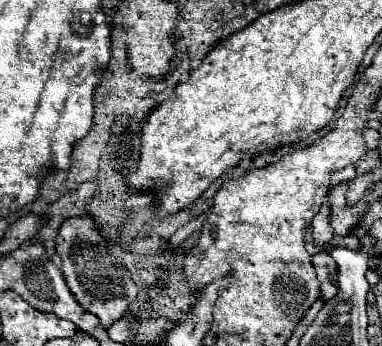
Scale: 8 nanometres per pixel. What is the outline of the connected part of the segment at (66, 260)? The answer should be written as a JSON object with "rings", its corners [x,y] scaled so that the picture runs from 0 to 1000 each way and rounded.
{"rings":[[[241,621],[173,633],[147,685],[147,731],[157,743],[157,783],[173,806],[173,824],[194,864],[241,910],[251,910],[272,951],[325,916],[340,876],[356,864],[361,829],[351,824],[340,783],[319,766],[298,766],[283,737],[277,697],[267,691],[267,656],[251,645]]]}

